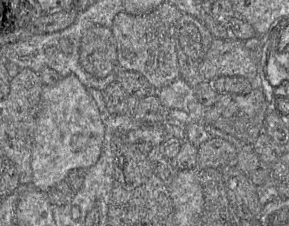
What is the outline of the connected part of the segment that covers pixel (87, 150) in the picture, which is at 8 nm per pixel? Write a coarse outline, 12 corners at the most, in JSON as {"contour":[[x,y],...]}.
{"contour":[[75,74],[41,91],[31,185],[101,154],[104,120]]}

